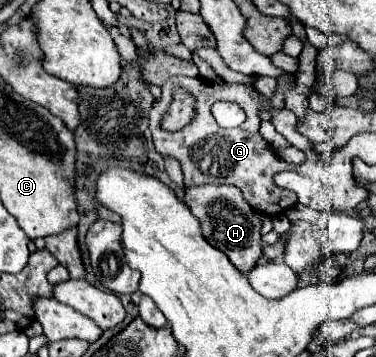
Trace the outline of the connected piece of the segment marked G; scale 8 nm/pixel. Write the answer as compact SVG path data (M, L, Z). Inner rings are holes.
M188 76L168 78L168 82L164 82L164 86L162 86L162 96L158 100L154 100L154 104L152 104L150 132L154 138L156 152L180 162L186 188L198 186L198 184L232 184L232 186L240 188L244 200L256 212L266 214L266 216L276 216L276 214L290 210L296 204L294 192L288 192L274 184L274 176L282 170L290 170L292 166L286 164L278 154L274 154L258 132L258 128L260 128L260 118L258 118L260 104L256 102L258 96L262 96L262 94L258 94L254 88L242 86L242 84L210 84L204 78L188 78ZM176 86L182 86L196 96L196 116L186 128L182 128L178 132L164 132L160 128L160 118L164 114L164 110L168 108L168 104L172 102L172 92ZM216 100L230 100L230 102L236 102L238 106L242 106L242 110L246 112L246 122L242 126L230 128L230 130L220 128L210 112L210 108Z

